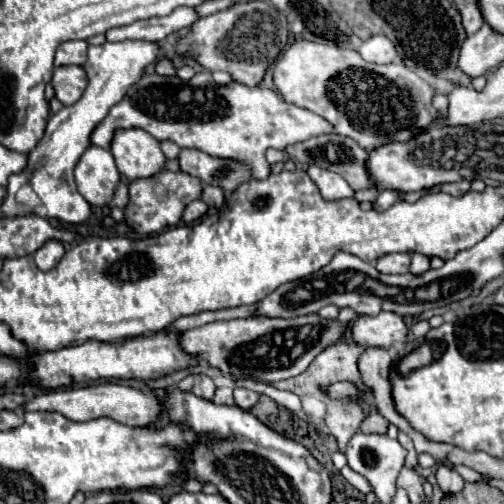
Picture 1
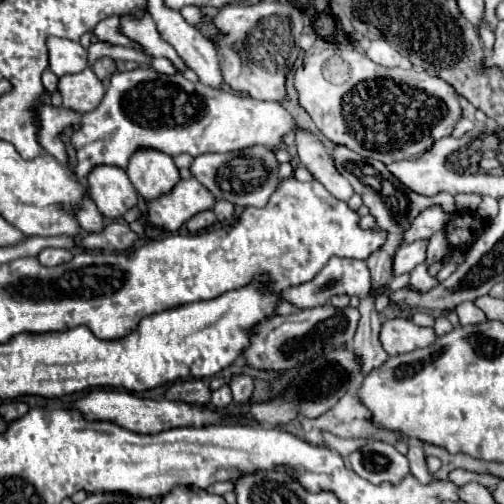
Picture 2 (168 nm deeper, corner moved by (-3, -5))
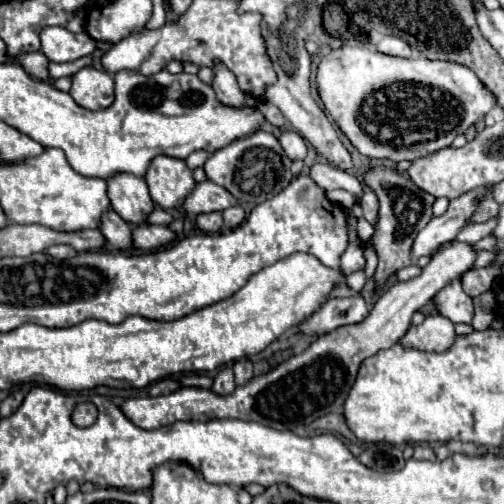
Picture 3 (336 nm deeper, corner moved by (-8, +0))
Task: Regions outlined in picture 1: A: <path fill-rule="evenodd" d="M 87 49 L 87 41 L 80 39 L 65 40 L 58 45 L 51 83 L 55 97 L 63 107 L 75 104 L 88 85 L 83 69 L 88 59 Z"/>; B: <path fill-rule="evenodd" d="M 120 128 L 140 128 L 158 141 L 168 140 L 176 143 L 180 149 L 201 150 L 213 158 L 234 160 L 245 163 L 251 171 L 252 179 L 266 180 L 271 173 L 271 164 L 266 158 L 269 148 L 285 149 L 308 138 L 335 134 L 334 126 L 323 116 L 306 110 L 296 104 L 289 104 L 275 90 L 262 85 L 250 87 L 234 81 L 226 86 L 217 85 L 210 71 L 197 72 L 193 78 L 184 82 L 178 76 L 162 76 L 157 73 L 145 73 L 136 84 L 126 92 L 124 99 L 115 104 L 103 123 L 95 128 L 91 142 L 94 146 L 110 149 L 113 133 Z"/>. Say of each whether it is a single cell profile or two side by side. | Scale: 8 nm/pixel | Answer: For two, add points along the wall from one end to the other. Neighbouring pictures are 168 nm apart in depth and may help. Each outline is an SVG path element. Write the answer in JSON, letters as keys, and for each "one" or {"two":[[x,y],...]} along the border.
{"A":{"two":[[82,66],[64,64],[55,67]]},"B":"one"}

